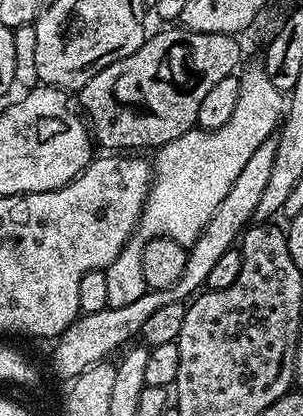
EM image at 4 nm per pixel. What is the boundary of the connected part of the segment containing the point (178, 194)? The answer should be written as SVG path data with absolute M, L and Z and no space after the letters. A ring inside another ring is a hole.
M260 64L253 65L246 73L240 74L241 78L241 94L239 95L239 103L235 103L235 111L231 115L231 119L227 119L227 123L223 123L223 127L218 129L199 129L192 128L189 132L179 135L179 139L171 139L171 143L162 145L156 150L155 156L151 161L151 180L149 182L149 191L145 194L145 206L141 208L141 218L137 221L135 235L130 237L129 241L123 247L123 251L119 254L111 264L104 269L105 271L105 304L108 307L127 307L127 303L132 303L134 299L139 299L139 295L143 295L147 291L147 286L143 275L141 274L141 252L146 241L155 239L156 237L166 237L167 239L175 239L175 243L186 247L193 245L195 239L199 239L199 235L207 227L207 223L211 219L211 215L215 215L215 207L219 207L219 203L223 203L223 199L227 196L227 191L231 191L231 183L235 183L239 171L243 171L243 166L247 164L247 159L251 159L251 154L259 147L259 143L263 143L268 137L274 136L278 130L279 124L283 119L283 94L271 84L271 79L267 79L264 68Z

